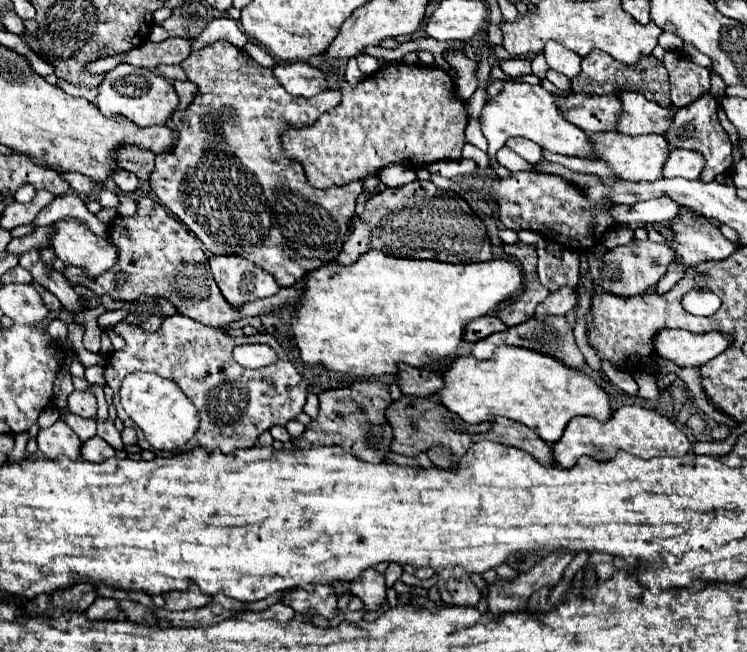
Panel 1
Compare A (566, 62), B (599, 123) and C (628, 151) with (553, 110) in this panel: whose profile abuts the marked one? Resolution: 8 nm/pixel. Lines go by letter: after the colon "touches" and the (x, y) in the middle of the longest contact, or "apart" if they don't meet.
A: apart
B: touches (567, 119)
C: touches (593, 147)

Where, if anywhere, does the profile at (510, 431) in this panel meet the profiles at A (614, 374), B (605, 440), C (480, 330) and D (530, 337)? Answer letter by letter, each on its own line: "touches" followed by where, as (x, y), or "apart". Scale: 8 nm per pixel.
A: apart
B: touches (551, 453)
C: apart
D: apart

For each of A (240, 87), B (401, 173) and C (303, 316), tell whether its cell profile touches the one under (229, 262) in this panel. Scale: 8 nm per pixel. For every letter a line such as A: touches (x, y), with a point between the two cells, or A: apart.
A: touches (252, 263)
B: apart
C: apart

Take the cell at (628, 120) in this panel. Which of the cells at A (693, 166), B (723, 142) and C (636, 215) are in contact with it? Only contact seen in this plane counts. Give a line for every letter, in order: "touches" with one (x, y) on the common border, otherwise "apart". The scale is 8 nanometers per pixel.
A: apart
B: touches (671, 121)
C: apart

